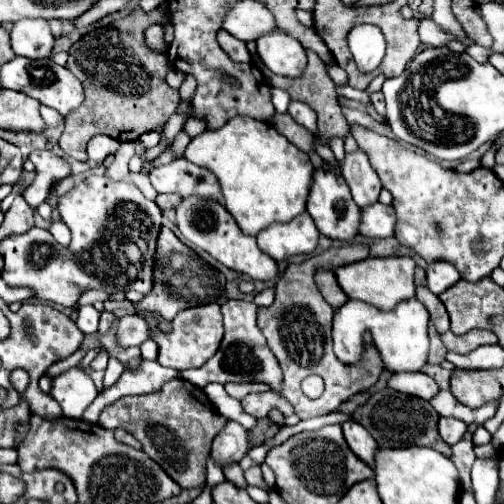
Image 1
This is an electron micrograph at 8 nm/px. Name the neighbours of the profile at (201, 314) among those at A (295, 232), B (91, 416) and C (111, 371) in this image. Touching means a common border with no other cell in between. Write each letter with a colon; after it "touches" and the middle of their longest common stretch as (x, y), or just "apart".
A: apart
B: touches (166, 366)
C: apart

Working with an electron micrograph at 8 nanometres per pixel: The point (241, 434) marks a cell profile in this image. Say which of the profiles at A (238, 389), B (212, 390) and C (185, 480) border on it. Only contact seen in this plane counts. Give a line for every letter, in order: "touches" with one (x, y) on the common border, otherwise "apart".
A: apart
B: touches (239, 423)
C: touches (215, 436)

